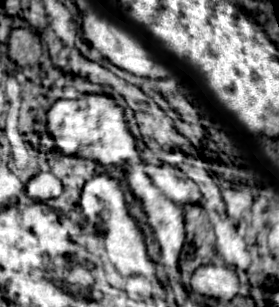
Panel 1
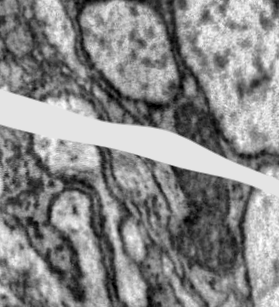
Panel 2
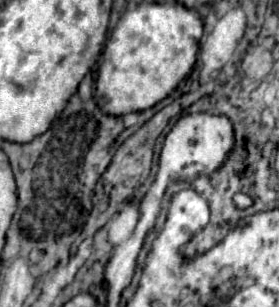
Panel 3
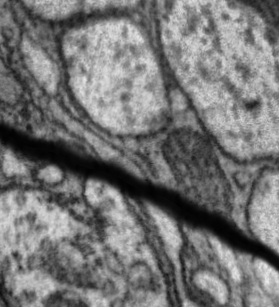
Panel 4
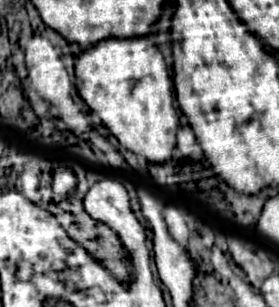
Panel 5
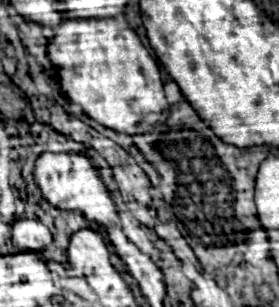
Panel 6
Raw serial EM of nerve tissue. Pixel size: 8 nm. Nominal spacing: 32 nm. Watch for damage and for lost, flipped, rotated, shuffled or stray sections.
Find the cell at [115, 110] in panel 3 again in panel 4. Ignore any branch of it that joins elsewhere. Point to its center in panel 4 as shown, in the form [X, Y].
[111, 65]

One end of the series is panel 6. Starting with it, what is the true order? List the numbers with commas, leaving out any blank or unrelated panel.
6, 1, 4, 3, 2, 5

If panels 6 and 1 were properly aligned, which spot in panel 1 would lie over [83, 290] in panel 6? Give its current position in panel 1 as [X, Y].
[92, 245]

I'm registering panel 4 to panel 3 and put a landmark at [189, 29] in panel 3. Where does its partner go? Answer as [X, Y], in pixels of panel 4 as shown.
[77, 50]

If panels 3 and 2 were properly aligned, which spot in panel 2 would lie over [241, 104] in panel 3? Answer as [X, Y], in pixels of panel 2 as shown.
[32, 83]

